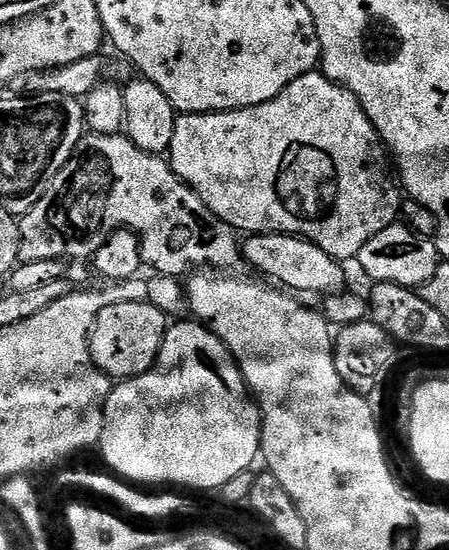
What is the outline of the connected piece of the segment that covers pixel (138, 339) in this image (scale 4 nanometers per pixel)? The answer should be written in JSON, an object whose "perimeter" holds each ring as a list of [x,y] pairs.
{"perimeter":[[[118,301],[97,315],[95,326],[91,328],[91,358],[95,360],[95,366],[112,379],[140,377],[155,366],[168,328],[168,314],[150,301]]]}

